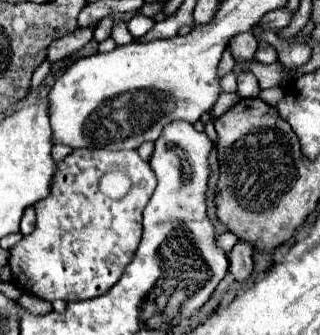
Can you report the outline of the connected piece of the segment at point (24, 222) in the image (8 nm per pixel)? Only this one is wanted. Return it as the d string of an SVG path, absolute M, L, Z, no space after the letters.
M27 208L21 218L21 234L29 234L35 228L35 210Z

